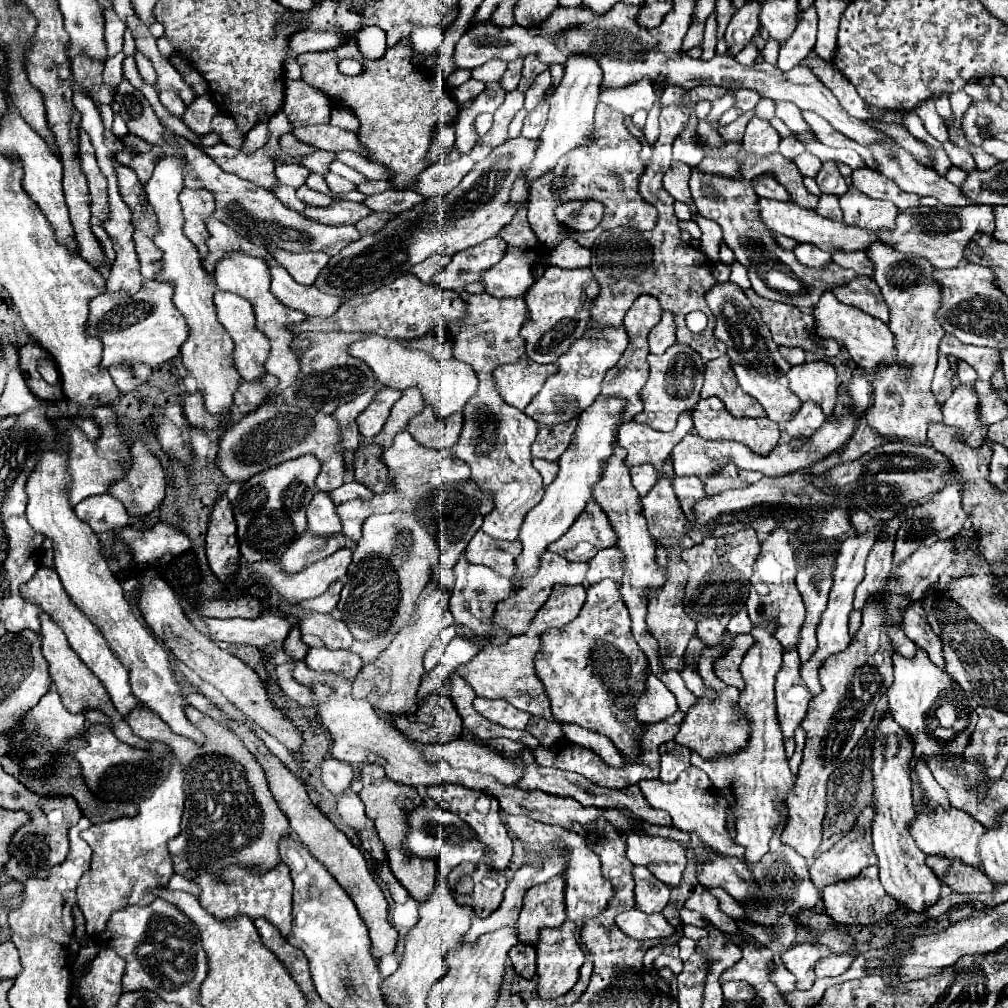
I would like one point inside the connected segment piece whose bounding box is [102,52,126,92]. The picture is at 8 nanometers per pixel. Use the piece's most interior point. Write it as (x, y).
(112, 74)

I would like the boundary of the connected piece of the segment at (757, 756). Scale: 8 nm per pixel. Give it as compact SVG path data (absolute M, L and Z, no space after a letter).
M762 622L754 624L750 632L754 638L754 646L746 652L740 672L746 682L746 688L740 692L742 710L748 712L752 722L750 744L738 756L728 756L726 760L702 760L698 754L692 754L692 766L704 770L708 774L714 788L726 794L729 807L736 816L736 844L744 846L744 862L756 864L768 852L768 842L776 834L776 828L788 822L788 808L778 806L776 802L784 802L786 796L794 788L794 774L788 766L788 756L784 752L784 736L778 722L776 700L774 700L774 676L782 666L782 644L774 638L774 628L778 622Z

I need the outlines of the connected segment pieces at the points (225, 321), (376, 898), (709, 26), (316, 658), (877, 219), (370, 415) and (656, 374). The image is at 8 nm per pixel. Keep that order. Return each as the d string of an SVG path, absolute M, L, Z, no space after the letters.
M218 290L214 294L214 304L216 304L216 312L218 312L218 322L226 328L226 332L230 334L230 338L234 342L232 360L234 360L238 374L246 380L256 380L258 376L262 376L266 372L264 362L266 362L266 356L268 356L268 350L270 350L270 344L268 344L266 336L262 336L254 328L252 304L248 304L242 296L238 296L234 292L226 292L226 290Z
M264 748L264 770L268 772L270 790L272 790L274 798L276 798L276 802L280 804L282 812L288 816L292 830L300 836L300 840L318 858L318 862L326 866L326 870L336 878L336 882L354 900L354 904L356 904L362 920L368 926L370 940L372 940L372 954L376 958L380 958L382 954L392 952L394 946L396 946L398 932L388 922L388 904L386 904L386 898L384 898L380 886L376 884L376 880L372 878L362 852L340 830L336 830L334 824L310 802L308 792L306 792L306 786L268 748Z
M714 14L706 18L706 28L704 28L704 40L702 40L702 60L714 58L714 48L716 48L716 18Z
M310 648L306 658L304 658L306 666L312 670L328 670L328 672L350 672L350 676L356 676L364 662L358 654L350 652L350 650L328 650L328 648Z
M850 186L848 194L840 196L840 208L848 226L866 228L872 232L894 230L896 226L896 216L890 216L890 210L874 210L874 198L868 198L854 186Z
M384 388L382 392L378 392L378 400L372 400L372 404L358 416L358 428L360 434L364 438L374 438L386 424L390 408L394 406L394 402L398 400L402 392L394 390L394 388Z
M672 344L662 356L648 356L650 378L640 394L644 410L634 416L634 422L646 424L658 432L674 430L678 416L686 410L692 410L700 400L700 388L704 380L704 362L698 352L690 350L686 344Z

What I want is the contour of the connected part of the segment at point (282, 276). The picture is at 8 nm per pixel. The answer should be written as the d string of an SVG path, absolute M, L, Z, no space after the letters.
M268 264L272 276L272 294L286 306L304 312L306 316L332 316L338 310L342 300L320 292L316 286L298 284L282 266Z

